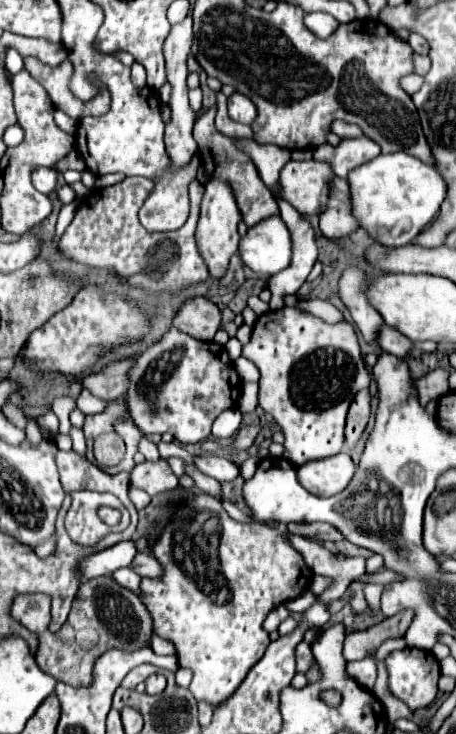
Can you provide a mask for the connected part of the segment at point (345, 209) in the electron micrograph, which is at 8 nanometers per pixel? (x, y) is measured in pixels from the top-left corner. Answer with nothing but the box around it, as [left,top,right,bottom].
[320,178,358,238]

